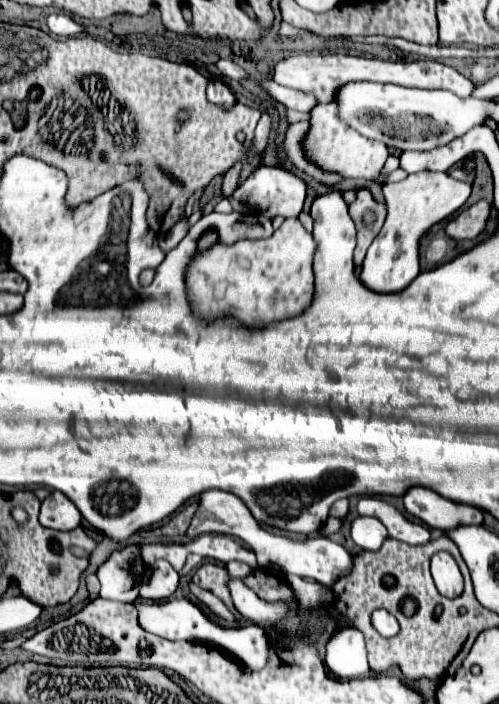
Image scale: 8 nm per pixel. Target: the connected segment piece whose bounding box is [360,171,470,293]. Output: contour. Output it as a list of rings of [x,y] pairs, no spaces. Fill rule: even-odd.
[[[422,171],[408,175],[400,183],[386,183],[384,197],[388,205],[388,215],[382,231],[368,247],[366,259],[362,263],[360,281],[374,293],[398,293],[410,285],[410,281],[420,273],[418,247],[422,235],[448,215],[456,213],[470,197],[470,185],[452,179],[448,173]]]

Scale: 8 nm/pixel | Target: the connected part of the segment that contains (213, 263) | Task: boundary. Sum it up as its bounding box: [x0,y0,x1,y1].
[186,217,316,329]

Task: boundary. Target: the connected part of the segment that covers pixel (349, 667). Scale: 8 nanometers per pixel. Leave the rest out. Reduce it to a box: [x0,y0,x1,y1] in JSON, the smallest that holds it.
[326,627,370,681]

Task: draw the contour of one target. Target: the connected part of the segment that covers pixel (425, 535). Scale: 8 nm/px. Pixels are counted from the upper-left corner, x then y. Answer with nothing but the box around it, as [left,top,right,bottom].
[358,497,430,545]

